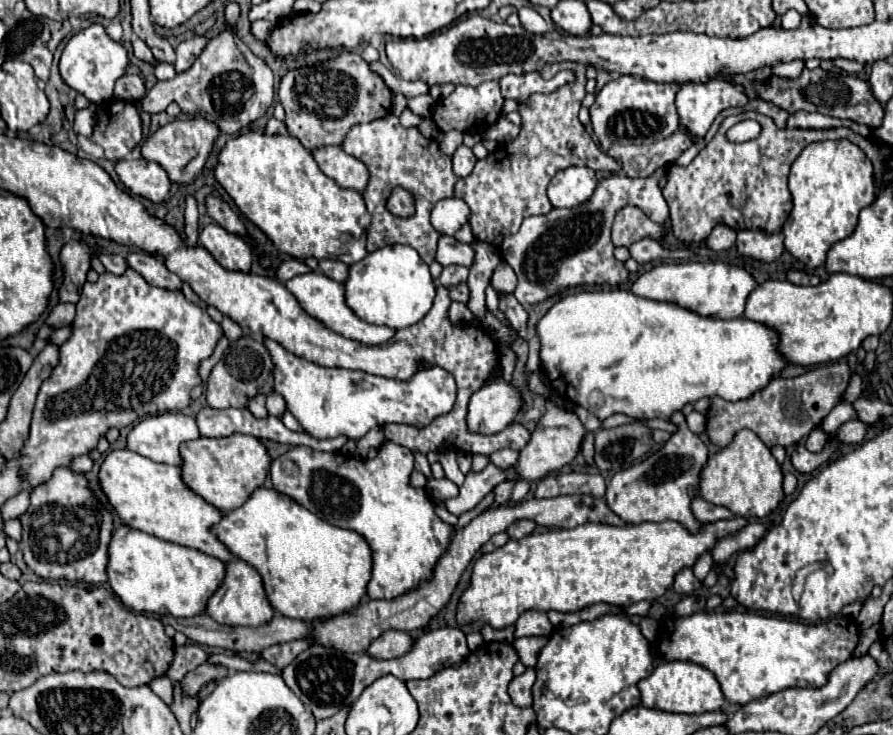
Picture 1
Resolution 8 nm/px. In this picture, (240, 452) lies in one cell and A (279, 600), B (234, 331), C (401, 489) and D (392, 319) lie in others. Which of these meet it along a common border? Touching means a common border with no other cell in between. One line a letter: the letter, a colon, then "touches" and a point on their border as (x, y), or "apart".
A: touches (245, 500)
B: apart
C: touches (270, 469)
D: apart

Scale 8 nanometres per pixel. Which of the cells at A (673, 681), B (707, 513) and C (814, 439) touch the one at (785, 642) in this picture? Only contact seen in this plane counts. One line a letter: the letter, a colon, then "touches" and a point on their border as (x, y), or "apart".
A: touches (704, 668)
B: apart
C: apart

